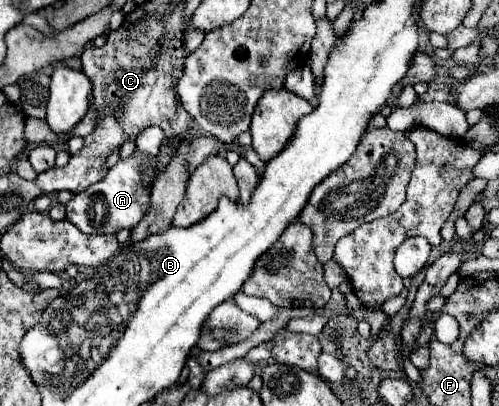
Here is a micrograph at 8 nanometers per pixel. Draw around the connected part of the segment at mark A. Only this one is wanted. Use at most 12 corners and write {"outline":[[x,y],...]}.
{"outline":[[133,153],[75,193],[83,233],[133,229],[147,205],[145,157]]}

